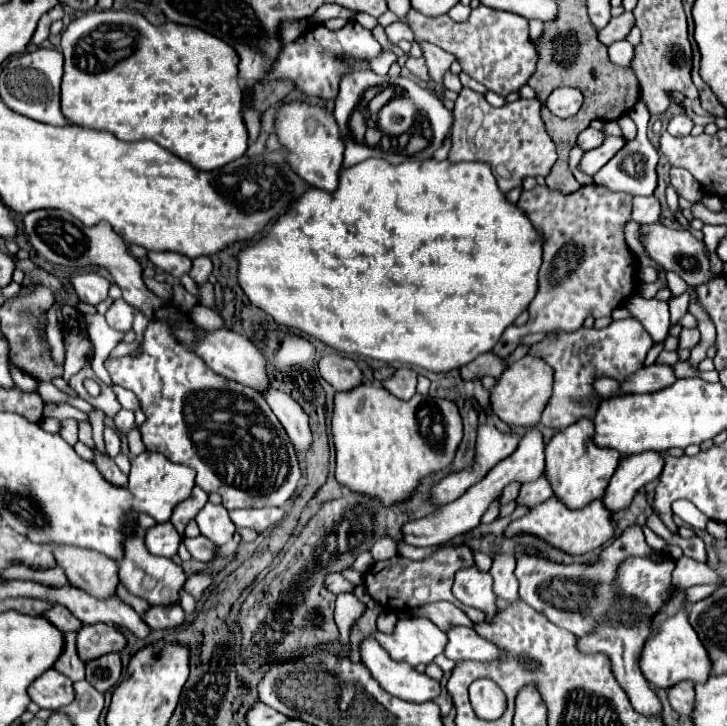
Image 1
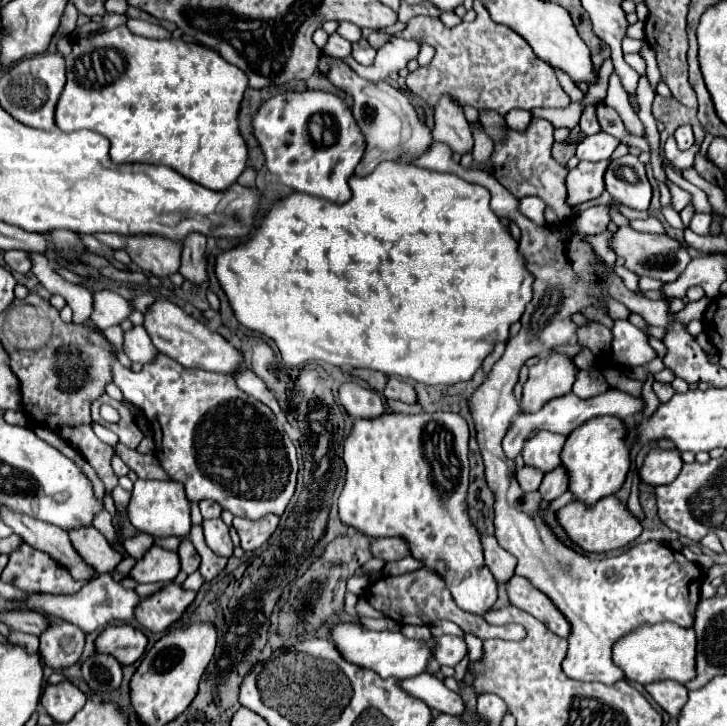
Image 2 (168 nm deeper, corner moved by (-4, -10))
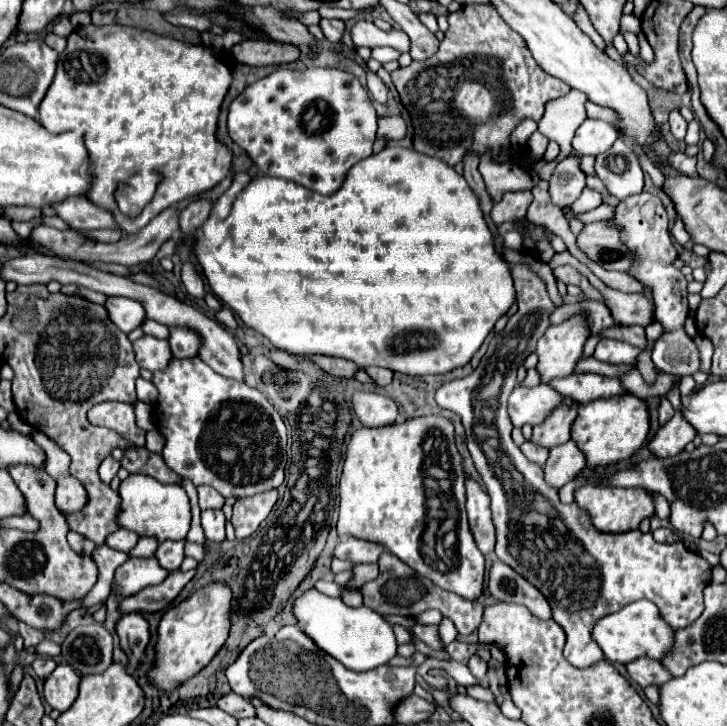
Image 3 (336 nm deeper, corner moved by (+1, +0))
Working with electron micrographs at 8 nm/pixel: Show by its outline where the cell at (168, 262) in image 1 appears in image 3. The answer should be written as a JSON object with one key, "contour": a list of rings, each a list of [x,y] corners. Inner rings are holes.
{"contour":[[[66,198],[64,202],[60,202],[60,206],[52,206],[56,210],[56,214],[70,226],[76,230],[98,230],[98,228],[114,228],[118,230],[118,226],[114,224],[114,218],[110,212],[94,206],[88,198]]]}

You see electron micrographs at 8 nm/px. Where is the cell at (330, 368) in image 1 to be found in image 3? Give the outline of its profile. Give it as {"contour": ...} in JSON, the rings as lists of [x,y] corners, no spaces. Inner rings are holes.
{"contour":[[[356,392],[354,394],[354,412],[366,428],[380,428],[396,424],[398,404],[376,392]]]}

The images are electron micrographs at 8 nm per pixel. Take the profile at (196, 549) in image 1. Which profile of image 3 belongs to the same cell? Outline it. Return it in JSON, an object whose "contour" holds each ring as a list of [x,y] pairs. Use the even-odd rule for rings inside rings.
{"contour":[[[184,540],[182,542],[162,542],[156,550],[156,560],[160,562],[162,568],[166,568],[168,572],[178,570],[182,560],[184,560]]]}

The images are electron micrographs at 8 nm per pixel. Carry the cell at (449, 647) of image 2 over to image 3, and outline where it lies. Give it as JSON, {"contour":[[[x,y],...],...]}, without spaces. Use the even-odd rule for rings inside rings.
{"contour":[[[414,624],[412,634],[422,640],[426,646],[434,648],[434,650],[442,650],[440,638],[438,638],[438,626],[422,626],[422,624]]]}

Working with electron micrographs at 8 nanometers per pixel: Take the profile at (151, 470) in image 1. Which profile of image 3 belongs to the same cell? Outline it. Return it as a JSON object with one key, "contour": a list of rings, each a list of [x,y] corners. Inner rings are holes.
{"contour":[[[130,474],[120,484],[120,510],[116,522],[120,528],[132,530],[138,536],[152,536],[158,542],[164,540],[184,540],[190,528],[190,504],[182,486],[162,484],[144,474]]]}

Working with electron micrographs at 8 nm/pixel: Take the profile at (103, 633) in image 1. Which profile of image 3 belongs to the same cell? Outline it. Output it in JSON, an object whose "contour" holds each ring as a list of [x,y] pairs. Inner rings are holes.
{"contour":[[[132,612],[132,614],[124,614],[118,620],[116,632],[120,636],[122,650],[128,654],[130,666],[136,668],[136,664],[144,656],[146,646],[150,642],[150,624],[146,622],[146,618],[142,614]]]}

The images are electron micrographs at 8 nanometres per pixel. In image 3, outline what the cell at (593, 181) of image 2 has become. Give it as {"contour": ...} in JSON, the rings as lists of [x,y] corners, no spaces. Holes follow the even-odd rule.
{"contour":[[[564,158],[552,172],[548,194],[552,204],[556,204],[558,208],[566,208],[572,206],[572,202],[580,196],[584,186],[586,178],[580,170],[578,158]]]}

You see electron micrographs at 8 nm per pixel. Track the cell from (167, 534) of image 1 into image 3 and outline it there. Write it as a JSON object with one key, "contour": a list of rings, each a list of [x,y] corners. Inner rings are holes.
{"contour":[[[128,558],[122,566],[116,568],[112,594],[126,598],[144,590],[148,586],[156,586],[168,576],[164,568],[156,562],[156,558]]]}

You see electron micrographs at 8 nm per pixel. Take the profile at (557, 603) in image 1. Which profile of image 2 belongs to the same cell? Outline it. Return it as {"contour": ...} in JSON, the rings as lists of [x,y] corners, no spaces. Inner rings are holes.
{"contour":[[[513,576],[507,582],[507,594],[513,606],[529,612],[539,622],[543,622],[551,632],[555,632],[561,638],[569,638],[571,624],[565,620],[565,614],[555,608],[555,604],[545,596],[541,590],[537,590],[529,580],[523,576]]]}

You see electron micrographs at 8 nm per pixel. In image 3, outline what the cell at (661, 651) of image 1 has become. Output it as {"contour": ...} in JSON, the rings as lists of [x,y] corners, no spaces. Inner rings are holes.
{"contour":[[[638,600],[638,602],[632,602],[632,604],[624,606],[618,612],[612,612],[612,614],[600,618],[592,628],[592,638],[602,648],[604,656],[610,662],[626,664],[626,662],[632,662],[640,656],[660,660],[672,648],[674,630],[660,618],[654,602]]]}

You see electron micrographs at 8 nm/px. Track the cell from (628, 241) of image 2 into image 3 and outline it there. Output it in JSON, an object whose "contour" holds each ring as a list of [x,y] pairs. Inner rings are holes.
{"contour":[[[604,222],[584,224],[576,236],[576,246],[606,270],[628,272],[628,266],[632,266],[630,254],[620,244],[620,230],[612,230]]]}

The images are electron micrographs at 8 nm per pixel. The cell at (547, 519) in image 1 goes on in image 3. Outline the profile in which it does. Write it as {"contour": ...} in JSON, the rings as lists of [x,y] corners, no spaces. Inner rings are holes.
{"contour":[[[584,484],[576,490],[576,504],[590,512],[592,522],[602,532],[628,532],[636,530],[644,518],[654,516],[654,498],[644,488],[604,488]]]}

